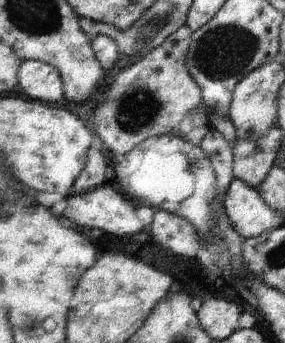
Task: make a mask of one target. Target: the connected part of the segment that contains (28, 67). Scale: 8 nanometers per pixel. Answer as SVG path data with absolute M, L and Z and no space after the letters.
M23 60L18 69L18 85L32 100L56 103L64 97L63 79L56 67L46 62Z

